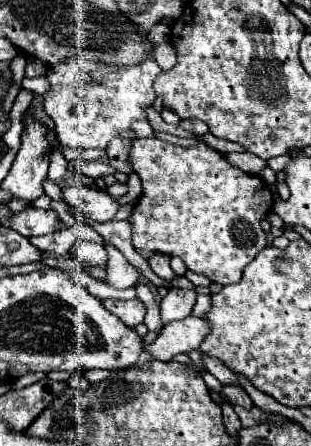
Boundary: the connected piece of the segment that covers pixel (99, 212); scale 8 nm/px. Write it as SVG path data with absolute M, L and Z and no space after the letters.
M72 185L62 189L62 199L76 207L82 215L94 219L94 221L112 221L112 217L118 211L116 199L112 199L106 191L90 189L86 185Z

